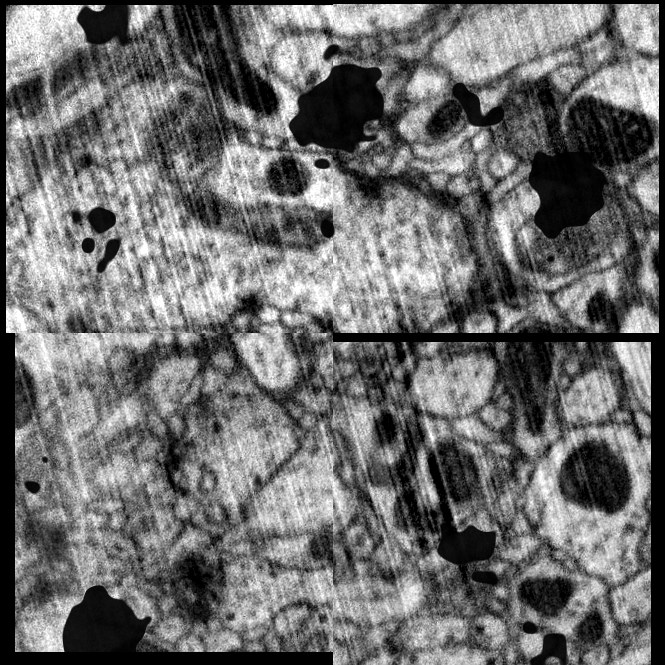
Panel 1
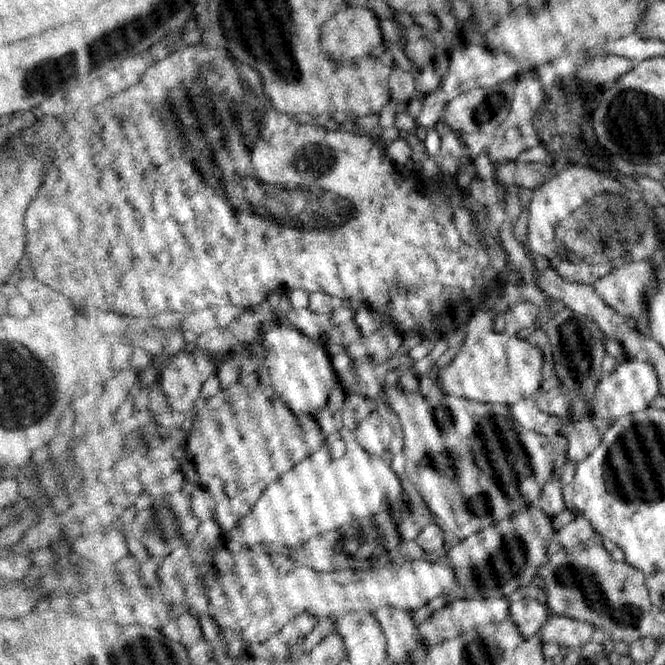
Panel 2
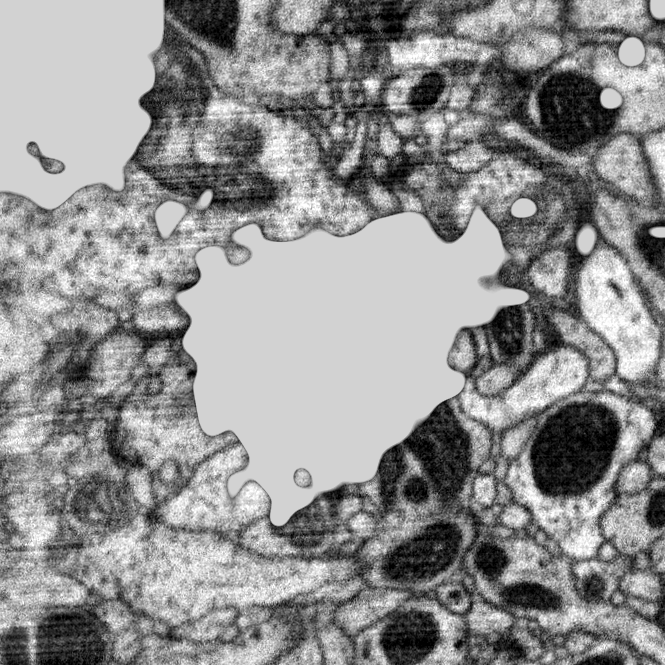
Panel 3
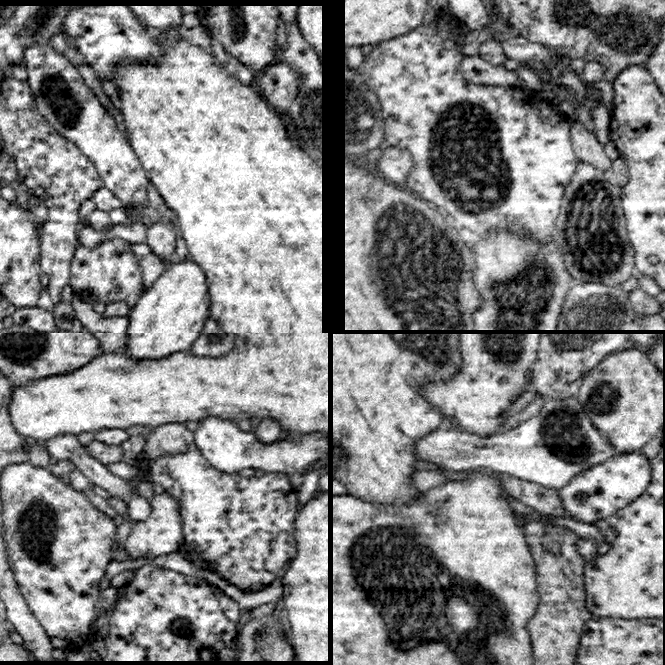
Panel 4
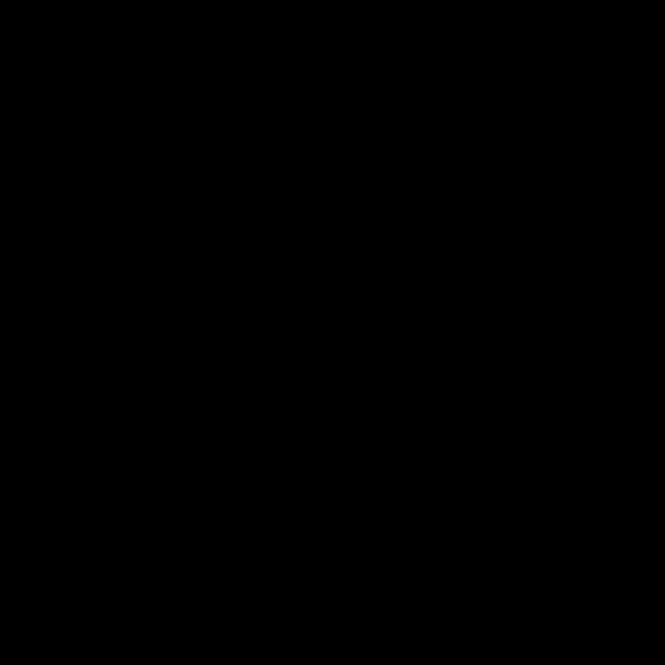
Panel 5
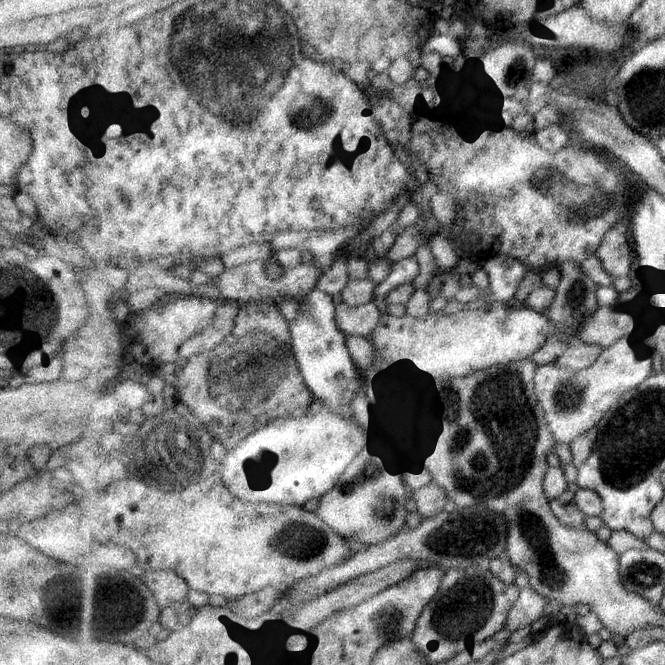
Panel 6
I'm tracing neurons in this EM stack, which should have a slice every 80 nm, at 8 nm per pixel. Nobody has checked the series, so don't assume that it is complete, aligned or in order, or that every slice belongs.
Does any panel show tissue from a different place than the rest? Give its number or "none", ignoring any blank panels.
4

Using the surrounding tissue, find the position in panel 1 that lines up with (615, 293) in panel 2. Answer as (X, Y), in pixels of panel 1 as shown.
(573, 301)

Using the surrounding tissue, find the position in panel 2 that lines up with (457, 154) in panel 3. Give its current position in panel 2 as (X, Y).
(520, 170)

